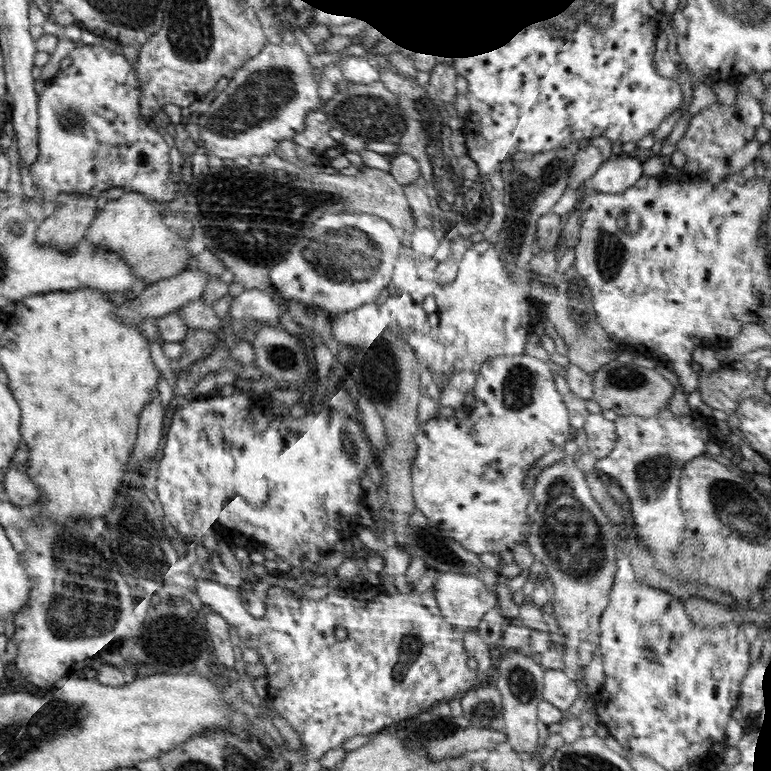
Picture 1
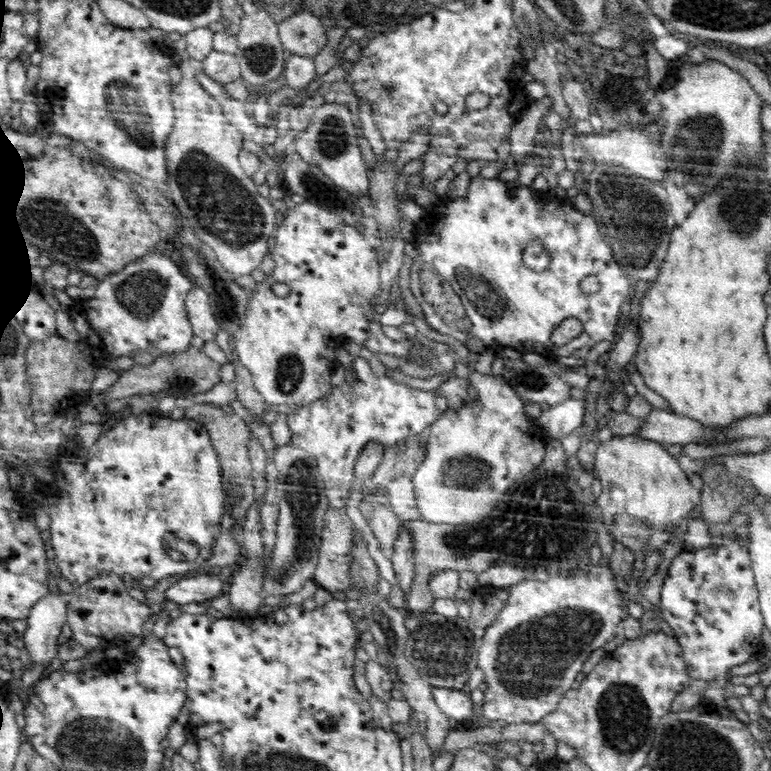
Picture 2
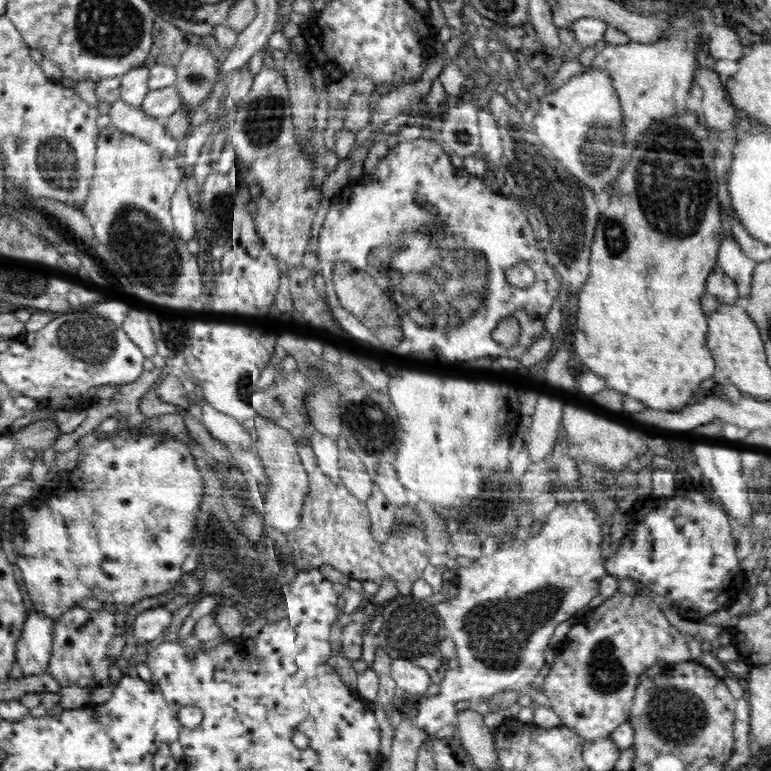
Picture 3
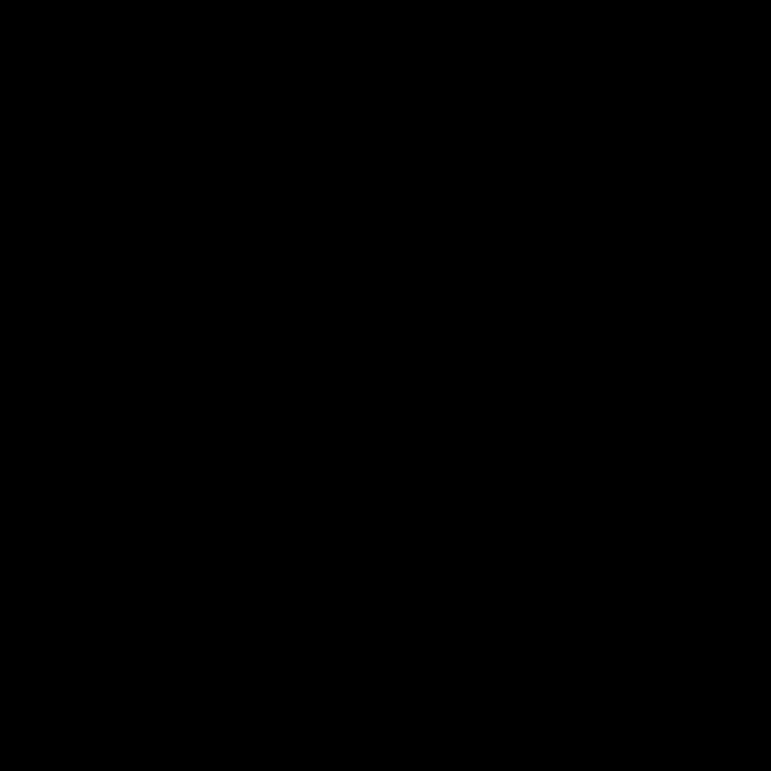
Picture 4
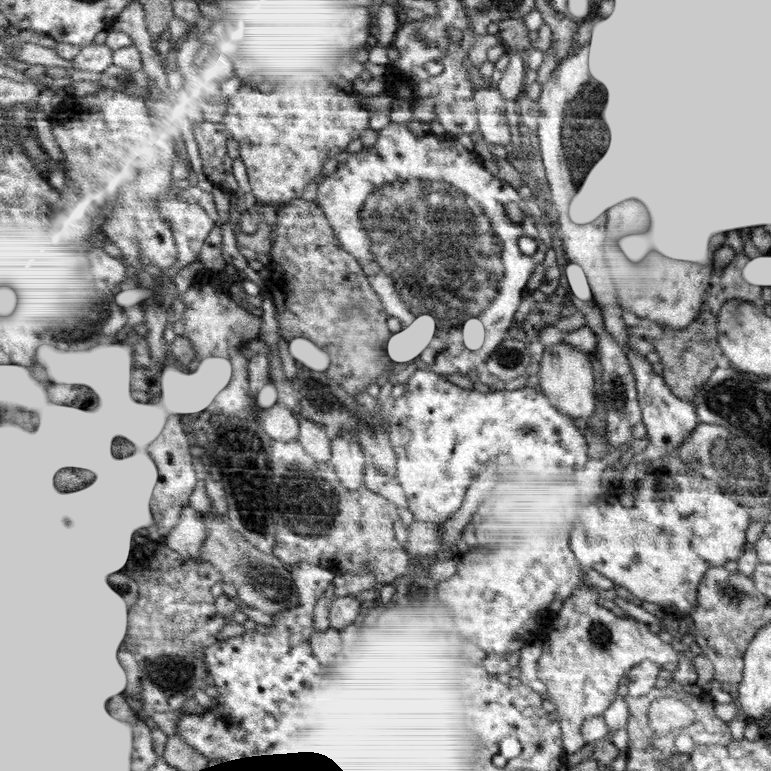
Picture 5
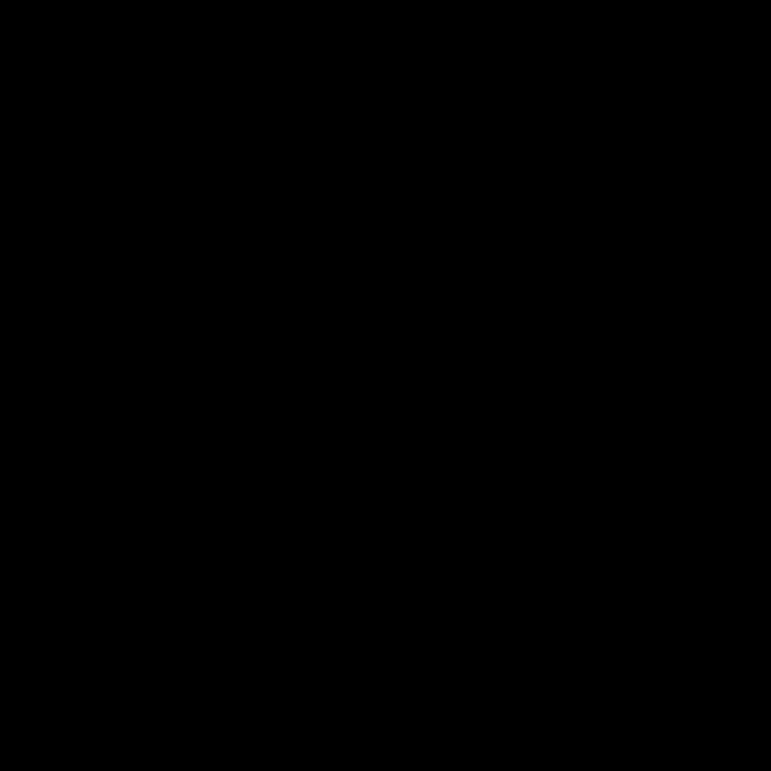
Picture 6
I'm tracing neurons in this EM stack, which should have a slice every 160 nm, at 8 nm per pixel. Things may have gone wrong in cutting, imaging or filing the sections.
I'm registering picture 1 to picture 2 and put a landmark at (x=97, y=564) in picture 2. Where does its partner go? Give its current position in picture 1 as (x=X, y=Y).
(x=710, y=211)

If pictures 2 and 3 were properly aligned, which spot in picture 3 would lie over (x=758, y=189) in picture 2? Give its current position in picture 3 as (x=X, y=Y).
(x=689, y=178)

